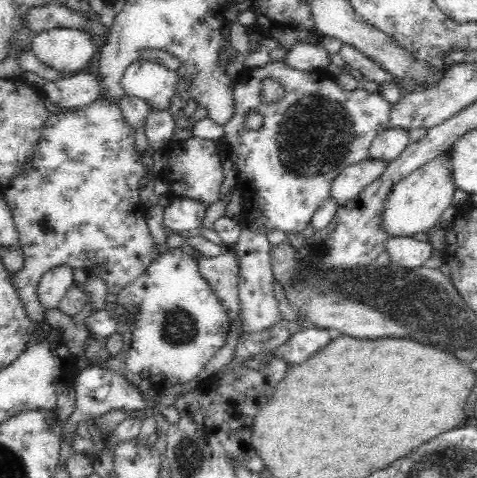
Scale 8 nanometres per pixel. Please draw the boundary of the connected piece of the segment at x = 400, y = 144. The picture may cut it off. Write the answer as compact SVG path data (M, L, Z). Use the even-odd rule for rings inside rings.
M389 128L382 134L378 134L372 142L368 160L382 160L385 164L390 164L398 156L401 156L405 148L411 143L408 139L409 132L402 128Z

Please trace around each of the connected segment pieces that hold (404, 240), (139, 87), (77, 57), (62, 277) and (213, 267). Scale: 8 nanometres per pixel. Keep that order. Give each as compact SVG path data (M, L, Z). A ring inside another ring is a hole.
M390 237L385 250L392 263L407 269L424 269L424 262L434 254L429 241L418 241L414 237Z
M141 59L130 63L130 66L124 70L124 76L120 82L125 96L148 102L150 111L163 112L170 109L172 97L177 92L178 75L161 64Z
M52 28L32 36L30 49L42 64L75 74L92 60L96 46L84 30Z
M56 266L42 275L37 284L38 302L44 310L58 309L60 300L68 292L68 288L73 285L71 266Z
M224 247L222 253L215 257L202 256L198 260L200 276L213 288L214 294L221 300L230 322L238 318L238 257L232 247Z

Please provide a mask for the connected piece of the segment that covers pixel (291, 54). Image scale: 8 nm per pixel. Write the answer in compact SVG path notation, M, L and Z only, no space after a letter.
M302 42L290 48L283 58L283 62L290 68L296 68L302 72L312 72L325 70L330 64L329 55L330 53L319 43Z

